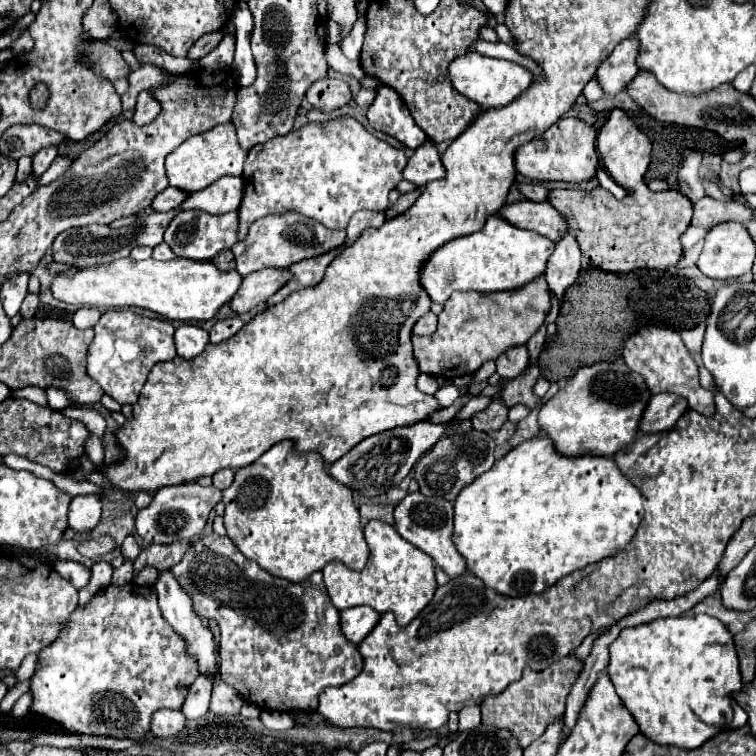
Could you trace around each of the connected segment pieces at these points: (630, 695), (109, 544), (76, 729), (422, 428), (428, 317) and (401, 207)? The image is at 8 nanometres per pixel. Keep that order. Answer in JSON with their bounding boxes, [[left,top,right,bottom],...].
[[608,614,748,748],[78,536,116,558],[30,586,198,740],[330,422,446,496],[414,312,438,336],[388,188,420,214]]

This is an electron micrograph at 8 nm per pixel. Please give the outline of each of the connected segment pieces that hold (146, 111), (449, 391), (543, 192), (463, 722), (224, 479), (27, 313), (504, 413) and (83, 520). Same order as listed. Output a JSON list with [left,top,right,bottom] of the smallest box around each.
[[134,90,160,126],[434,384,460,408],[514,182,548,202],[448,706,480,740],[212,470,234,490],[20,294,38,320],[472,398,508,432],[68,494,102,532]]

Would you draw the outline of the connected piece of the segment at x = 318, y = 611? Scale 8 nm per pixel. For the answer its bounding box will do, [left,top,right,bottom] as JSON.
[170,536,364,712]

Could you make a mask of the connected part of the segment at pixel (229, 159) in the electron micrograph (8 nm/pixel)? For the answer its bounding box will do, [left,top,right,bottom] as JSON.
[166,122,246,192]

